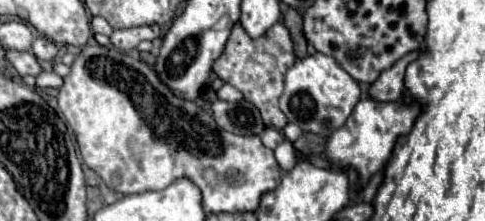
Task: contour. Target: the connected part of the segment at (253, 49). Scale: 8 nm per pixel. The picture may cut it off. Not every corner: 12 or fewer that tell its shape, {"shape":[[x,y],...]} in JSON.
{"shape":[[235,23],[213,71],[283,129],[285,71],[295,63],[283,23],[251,39]]}

